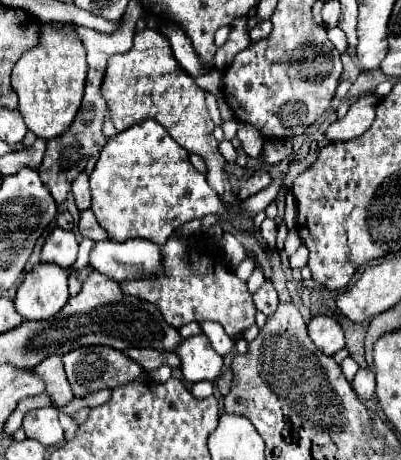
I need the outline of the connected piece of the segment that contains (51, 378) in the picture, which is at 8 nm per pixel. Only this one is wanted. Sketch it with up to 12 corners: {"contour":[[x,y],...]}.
{"contour":[[61,356],[45,358],[35,372],[53,404],[73,400]]}

